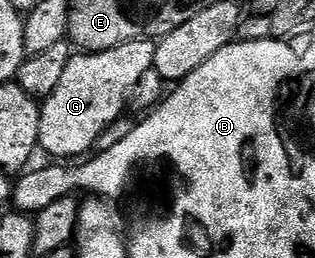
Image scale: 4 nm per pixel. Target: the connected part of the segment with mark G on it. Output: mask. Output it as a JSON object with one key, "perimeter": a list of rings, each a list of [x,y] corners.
{"perimeter":[[[133,40],[103,52],[71,55],[56,90],[40,104],[38,143],[41,151],[46,151],[50,158],[85,157],[100,134],[104,134],[112,122],[121,120],[127,111],[126,103],[129,100],[131,103],[140,78],[154,66],[154,45],[154,40]]]}

